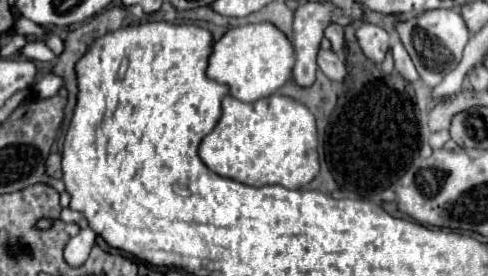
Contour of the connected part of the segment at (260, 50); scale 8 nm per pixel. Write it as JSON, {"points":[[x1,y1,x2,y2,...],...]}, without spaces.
{"points":[[255,23,233,27,213,43,207,65,207,77,227,85,229,93,235,99,249,103,279,91,279,87,283,87,285,81,291,77,293,65,295,65,293,45,285,37,285,33,271,23]]}

